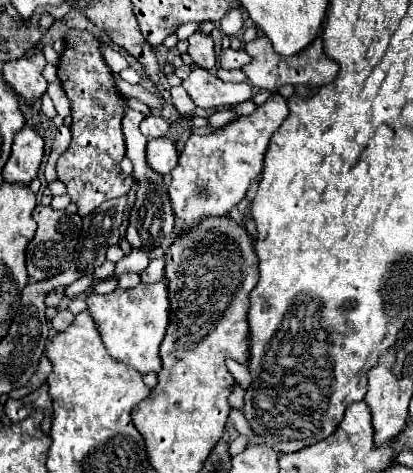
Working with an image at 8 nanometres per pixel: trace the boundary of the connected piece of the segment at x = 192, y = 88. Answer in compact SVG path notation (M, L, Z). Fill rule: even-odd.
M194 68L190 76L182 82L192 102L200 108L220 108L220 106L236 106L252 98L250 84L232 84L224 82L212 72L202 68Z

